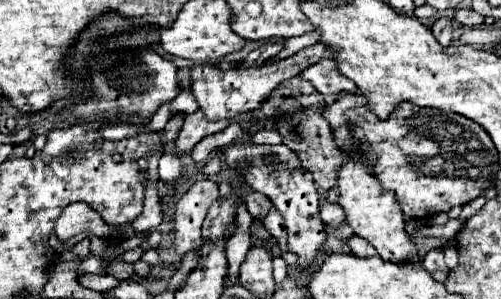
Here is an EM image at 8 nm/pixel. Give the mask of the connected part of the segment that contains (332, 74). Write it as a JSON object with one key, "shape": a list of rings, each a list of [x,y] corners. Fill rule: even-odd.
{"shape":[[[335,60],[317,62],[315,66],[309,66],[307,70],[303,70],[301,76],[305,80],[309,80],[321,94],[339,94],[339,92],[359,94],[355,82],[351,82],[349,78],[339,74]]]}

